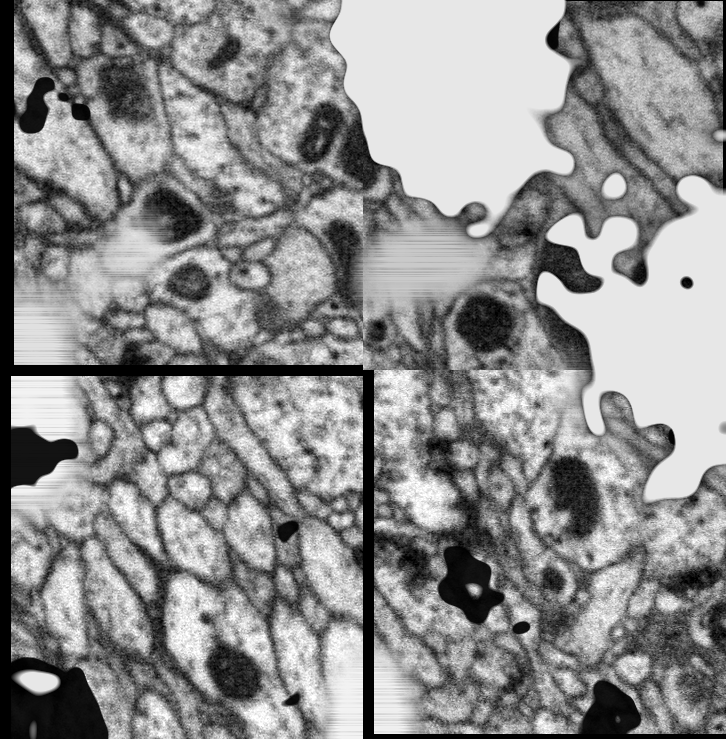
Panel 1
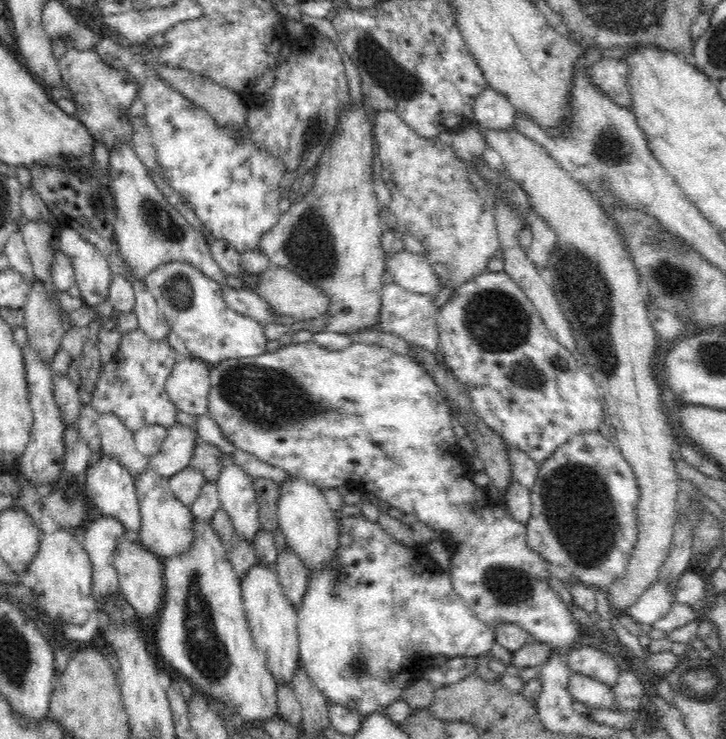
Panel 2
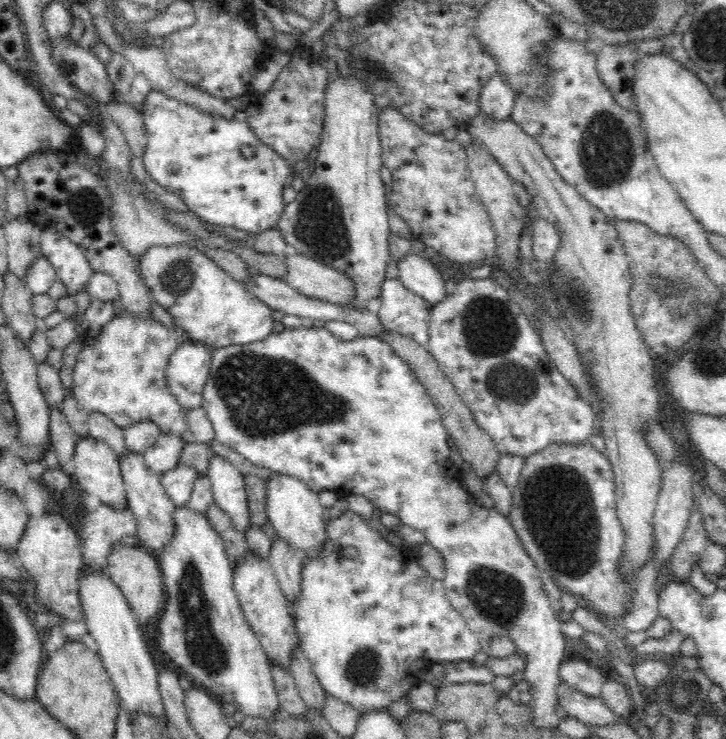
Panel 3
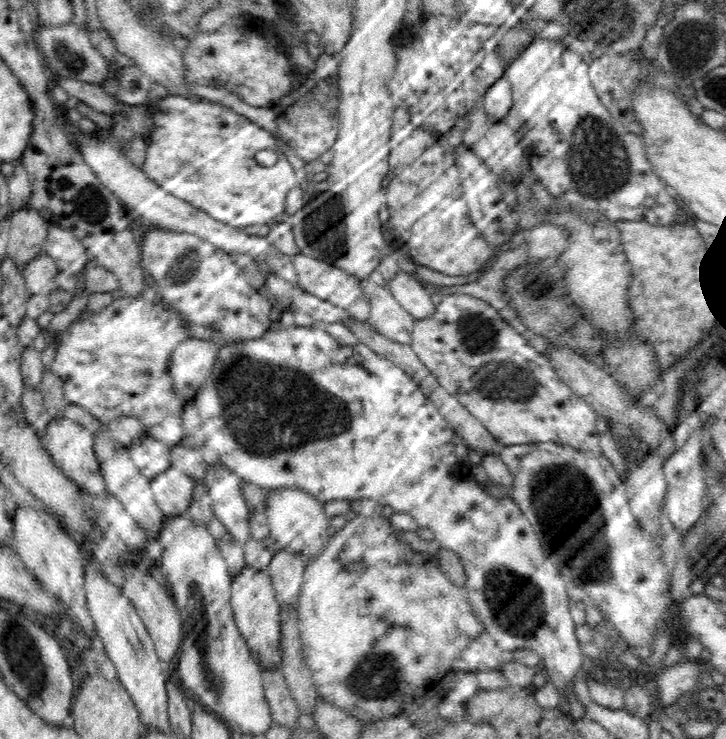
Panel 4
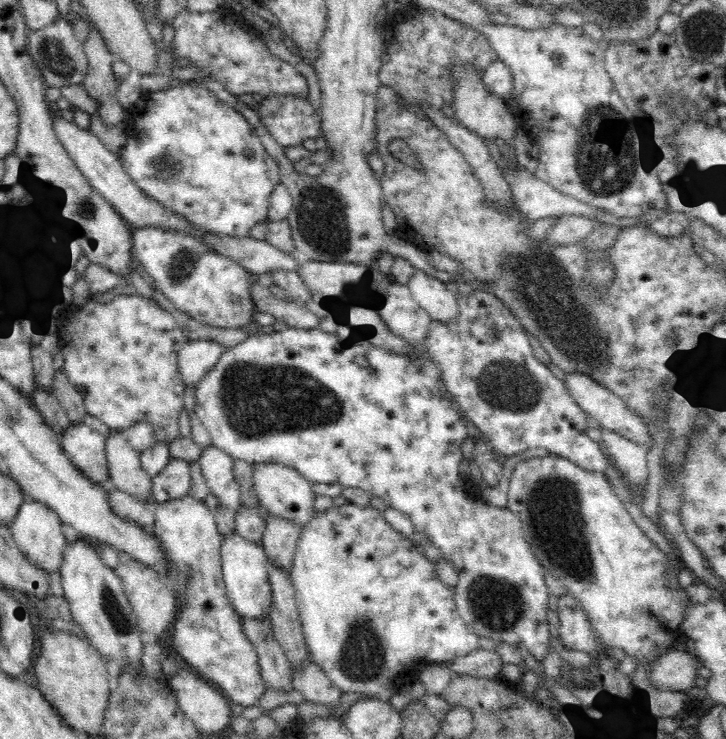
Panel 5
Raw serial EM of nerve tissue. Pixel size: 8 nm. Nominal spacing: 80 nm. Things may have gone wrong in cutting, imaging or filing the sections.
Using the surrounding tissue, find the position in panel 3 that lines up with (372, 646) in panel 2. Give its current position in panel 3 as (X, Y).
(373, 650)

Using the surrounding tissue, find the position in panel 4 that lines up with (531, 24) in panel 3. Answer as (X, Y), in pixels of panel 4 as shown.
(528, 37)

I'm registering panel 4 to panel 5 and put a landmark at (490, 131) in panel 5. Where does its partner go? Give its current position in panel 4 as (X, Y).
(486, 145)

